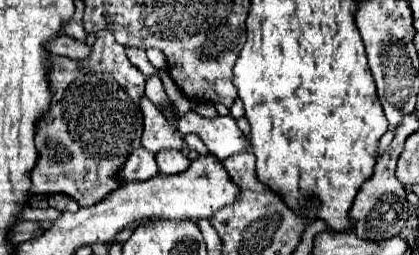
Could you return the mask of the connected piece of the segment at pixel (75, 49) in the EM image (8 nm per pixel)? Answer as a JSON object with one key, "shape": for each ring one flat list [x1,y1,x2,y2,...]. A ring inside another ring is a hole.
{"shape":[[66,34,58,36,58,40,50,40,50,44,46,44,46,48,50,48,50,54,54,54,54,56,66,56,66,58,72,58,72,60,82,60,92,50,84,42,74,40]]}

